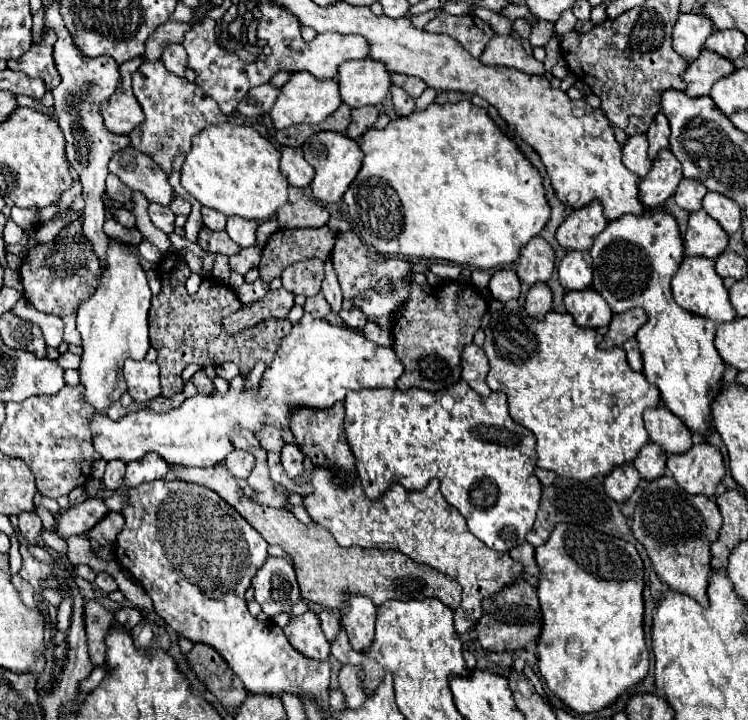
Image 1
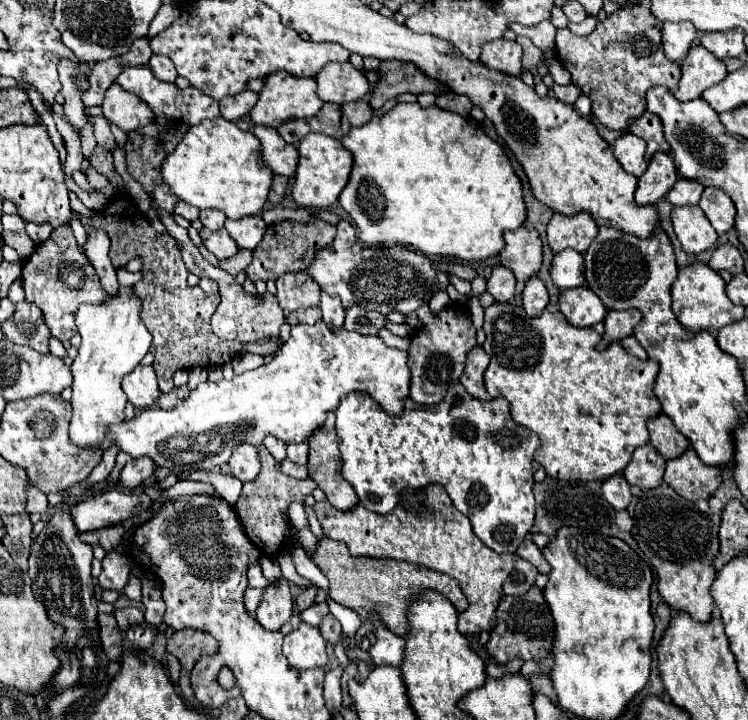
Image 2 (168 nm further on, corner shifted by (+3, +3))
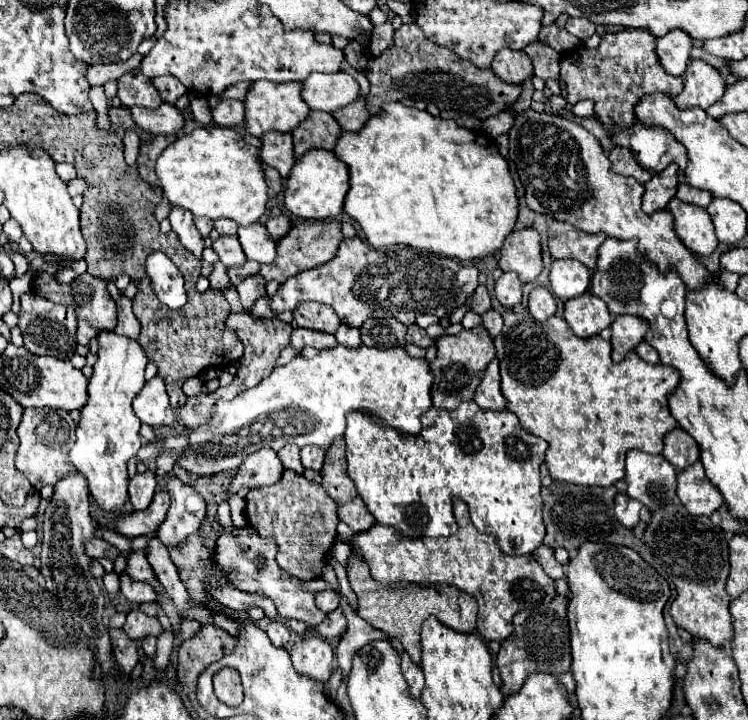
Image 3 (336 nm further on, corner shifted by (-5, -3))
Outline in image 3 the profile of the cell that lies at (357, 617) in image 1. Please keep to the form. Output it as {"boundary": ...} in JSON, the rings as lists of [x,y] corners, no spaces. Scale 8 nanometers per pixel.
{"boundary":[[[402,653],[402,675],[408,683],[408,691],[414,699],[420,699],[422,689],[424,689],[424,673],[418,665],[414,665],[408,657],[408,653]]]}

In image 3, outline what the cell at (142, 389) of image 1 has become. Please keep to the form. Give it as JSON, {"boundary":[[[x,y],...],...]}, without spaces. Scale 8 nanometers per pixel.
{"boundary":[[[152,377],[134,399],[136,417],[150,427],[172,427],[176,415],[168,403],[166,387],[160,377]]]}

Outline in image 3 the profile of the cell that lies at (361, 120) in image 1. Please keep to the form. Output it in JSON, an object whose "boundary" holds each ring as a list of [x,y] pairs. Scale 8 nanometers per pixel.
{"boundary":[[[358,99],[354,103],[350,103],[348,107],[342,107],[338,111],[332,113],[332,117],[338,121],[338,125],[344,131],[358,131],[366,121],[368,121],[368,111],[366,111],[366,103],[364,99]]]}

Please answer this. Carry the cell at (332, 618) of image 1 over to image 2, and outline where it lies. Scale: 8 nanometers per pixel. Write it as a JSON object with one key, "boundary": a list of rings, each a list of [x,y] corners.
{"boundary":[[[318,603],[318,605],[312,605],[308,609],[302,611],[302,621],[312,625],[312,627],[320,627],[322,619],[328,615],[328,603]]]}

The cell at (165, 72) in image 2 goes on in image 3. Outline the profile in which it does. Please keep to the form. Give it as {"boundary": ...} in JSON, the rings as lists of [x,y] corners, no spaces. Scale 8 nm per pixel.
{"boundary":[[[170,75],[156,77],[156,79],[152,79],[152,83],[160,91],[160,97],[162,97],[164,103],[172,103],[174,105],[178,97],[182,97],[184,93],[188,93],[188,89],[176,77],[170,77]]]}

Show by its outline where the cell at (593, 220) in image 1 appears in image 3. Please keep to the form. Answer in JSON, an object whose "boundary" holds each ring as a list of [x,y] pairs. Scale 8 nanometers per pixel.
{"boundary":[[[552,221],[548,227],[550,255],[554,259],[578,259],[588,269],[596,267],[598,249],[604,243],[604,233],[584,233],[570,223]]]}

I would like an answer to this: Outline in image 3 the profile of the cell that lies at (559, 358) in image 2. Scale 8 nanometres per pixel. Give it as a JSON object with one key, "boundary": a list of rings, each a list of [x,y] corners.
{"boundary":[[[504,313],[504,327],[500,331],[500,335],[494,339],[494,345],[496,345],[496,351],[498,351],[498,361],[500,361],[500,375],[502,375],[502,391],[504,391],[504,397],[508,399],[508,411],[516,413],[516,417],[520,419],[520,425],[536,435],[536,437],[542,437],[546,443],[548,443],[548,451],[546,451],[546,465],[550,469],[550,475],[552,479],[558,479],[558,481],[566,481],[566,483],[574,483],[574,485],[598,485],[598,487],[610,487],[614,485],[616,481],[620,481],[624,477],[624,459],[626,459],[626,453],[630,449],[638,449],[638,451],[644,451],[644,453],[650,453],[650,455],[660,455],[662,449],[664,449],[664,435],[672,429],[678,427],[678,421],[670,415],[670,409],[668,409],[668,395],[672,395],[680,383],[680,371],[674,369],[674,367],[664,367],[664,365],[650,365],[646,361],[642,361],[634,351],[626,355],[626,359],[622,363],[614,363],[612,357],[610,357],[610,343],[604,341],[600,335],[596,337],[576,337],[572,333],[572,329],[568,327],[568,323],[560,317],[550,317],[546,321],[536,321],[532,319],[532,315],[522,315],[522,313]]]}

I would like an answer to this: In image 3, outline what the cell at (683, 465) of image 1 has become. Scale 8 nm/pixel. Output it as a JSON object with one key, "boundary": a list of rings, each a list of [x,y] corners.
{"boundary":[[[696,461],[692,467],[678,473],[678,497],[692,515],[712,515],[724,501],[720,493],[708,483],[704,467]]]}

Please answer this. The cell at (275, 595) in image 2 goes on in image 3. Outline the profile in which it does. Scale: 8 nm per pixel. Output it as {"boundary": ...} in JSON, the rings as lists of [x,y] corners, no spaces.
{"boundary":[[[280,619],[270,621],[268,627],[266,627],[266,633],[268,633],[268,637],[270,637],[270,641],[272,641],[274,647],[286,647],[288,641],[290,641],[290,629]]]}

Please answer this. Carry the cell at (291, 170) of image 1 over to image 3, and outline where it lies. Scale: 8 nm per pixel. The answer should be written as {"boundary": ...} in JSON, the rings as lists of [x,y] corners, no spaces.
{"boundary":[[[264,133],[262,135],[262,161],[274,167],[284,179],[288,177],[294,165],[294,149],[292,149],[292,133]]]}

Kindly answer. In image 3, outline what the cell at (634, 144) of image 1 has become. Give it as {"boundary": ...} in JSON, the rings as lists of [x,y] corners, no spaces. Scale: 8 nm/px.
{"boundary":[[[614,147],[610,151],[610,161],[612,161],[612,171],[616,171],[618,175],[634,177],[640,183],[646,183],[652,177],[650,171],[644,171],[644,167],[640,167],[636,163],[636,159],[632,159],[632,151],[628,151],[624,147]]]}

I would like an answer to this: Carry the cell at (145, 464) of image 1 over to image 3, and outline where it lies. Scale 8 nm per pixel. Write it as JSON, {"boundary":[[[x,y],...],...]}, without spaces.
{"boundary":[[[146,471],[146,473],[136,473],[130,479],[130,503],[134,505],[136,511],[144,511],[154,497],[154,489],[156,489],[156,477],[154,473]]]}

